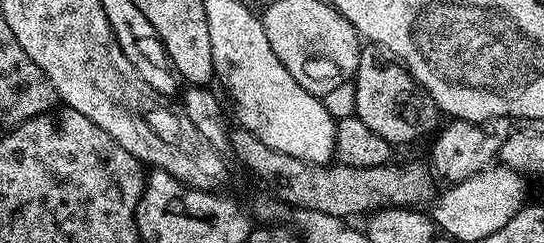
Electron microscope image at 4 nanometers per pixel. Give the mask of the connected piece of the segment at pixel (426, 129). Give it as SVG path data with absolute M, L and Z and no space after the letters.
M359 50L358 69L352 82L356 89L355 115L368 125L368 129L372 129L372 133L384 137L384 141L391 145L410 143L421 135L429 136L435 130L434 122L440 119L440 112L429 95L420 90L405 67L387 61L377 50Z

